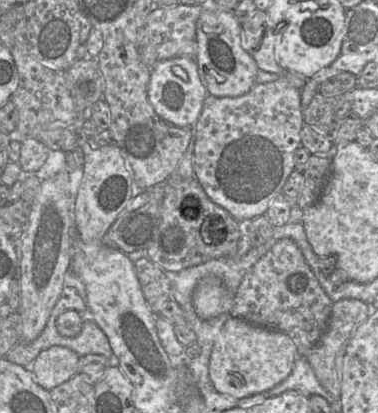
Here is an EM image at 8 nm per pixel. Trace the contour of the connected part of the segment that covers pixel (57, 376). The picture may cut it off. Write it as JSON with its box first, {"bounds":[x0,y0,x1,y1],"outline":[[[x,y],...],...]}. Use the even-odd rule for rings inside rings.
{"bounds":[31,345,79,391],"outline":[[[54,345],[38,354],[31,372],[38,385],[50,391],[77,373],[78,360],[79,355],[73,350]]]}

